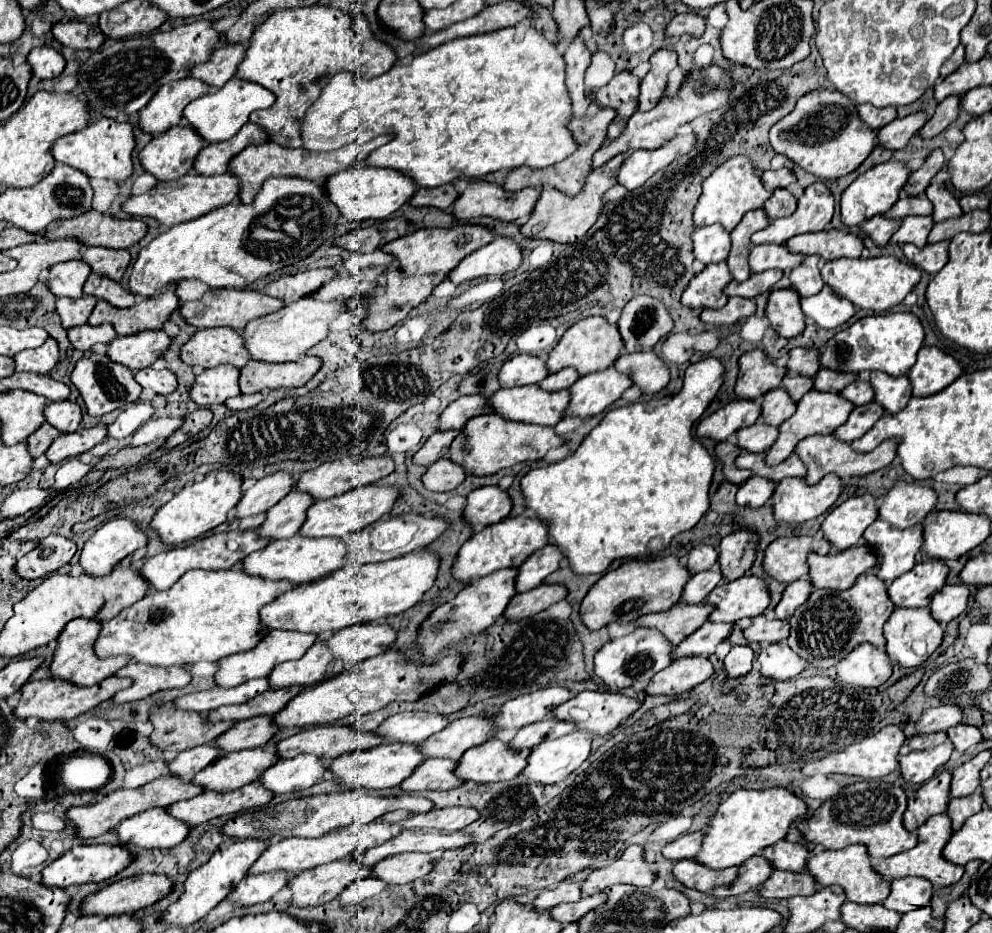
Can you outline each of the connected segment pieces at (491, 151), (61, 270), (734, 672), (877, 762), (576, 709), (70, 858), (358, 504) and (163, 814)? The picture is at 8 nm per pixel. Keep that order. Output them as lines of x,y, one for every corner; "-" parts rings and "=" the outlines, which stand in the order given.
508,27
508,29
498,29
492,33
482,33
482,35
472,35
472,37
460,37
460,39
452,39
446,41
426,53
420,53
412,59
410,65
400,67
394,65
390,71
386,71
384,75
378,75
374,79
368,81
360,81
356,79
352,73
338,73
334,75
322,89
320,97
312,103
312,107
308,107
308,111
304,113
302,119
302,127
300,127
300,137
302,137
302,149
306,151
326,151
326,149
338,149
340,145
348,145
354,141
370,141
378,135
384,133
392,133
392,147
382,147
386,149
386,163
364,163
370,167
384,167
384,169
396,169
400,173
404,173
406,177
410,177
418,187
440,187
446,183
452,183
454,179
458,179
460,175
464,175
466,179
482,179
488,173
500,171
500,169
516,169
516,167
530,167
530,169
544,169
550,167
558,161
564,161
568,155
572,155
576,151
576,141
572,137
572,133
568,131
568,123
572,119
572,109
570,109
570,97
564,85
564,59
562,55
558,55
556,45
552,45
550,41
544,39
542,33
538,33
536,29
528,29
524,33
524,37
518,41
516,39
516,29
=
66,261
66,263
58,263
54,267
50,267
50,275
48,275
48,289
56,295
56,297
70,297
70,299
78,299
82,297
82,287
86,283
90,275
90,267
84,261
=
732,645
730,653
726,655
724,659
724,667
728,671
728,677
736,679
736,677
742,677
750,671
752,667
752,661
754,661
754,649
748,647
748,645
=
888,725
884,729
880,729
874,735
868,735
866,739
852,743
850,747
846,747
840,753
830,753
818,761
810,761
802,767
802,773
806,777
812,777
814,773
822,773
822,775
832,775
832,773
842,773
842,775
854,775
854,777
862,777
862,779
878,779
878,777
886,777
888,773
896,771
898,767
898,753
900,747
906,743
906,735
902,729
898,729
896,725
=
582,691
574,699
558,705
554,717
588,729
594,735
612,733
624,719
640,707
638,699
612,691
=
78,845
64,853
60,859
44,867
42,883
48,887
70,887
82,883
102,883
132,863
132,853
120,845
=
372,483
372,485
358,487
358,489
348,489
340,497
320,499
308,509
308,517
306,517
304,525
300,527
300,533
306,537
346,537
346,535
356,533
362,527
382,519
384,515
388,515
400,495
402,495
402,489
398,489
398,487
388,487
388,485
384,487
384,485
=
152,807
140,815
132,815
116,827
122,845
146,849
176,847
176,843
182,843
188,837
190,829
190,825
172,819
168,809
162,807

